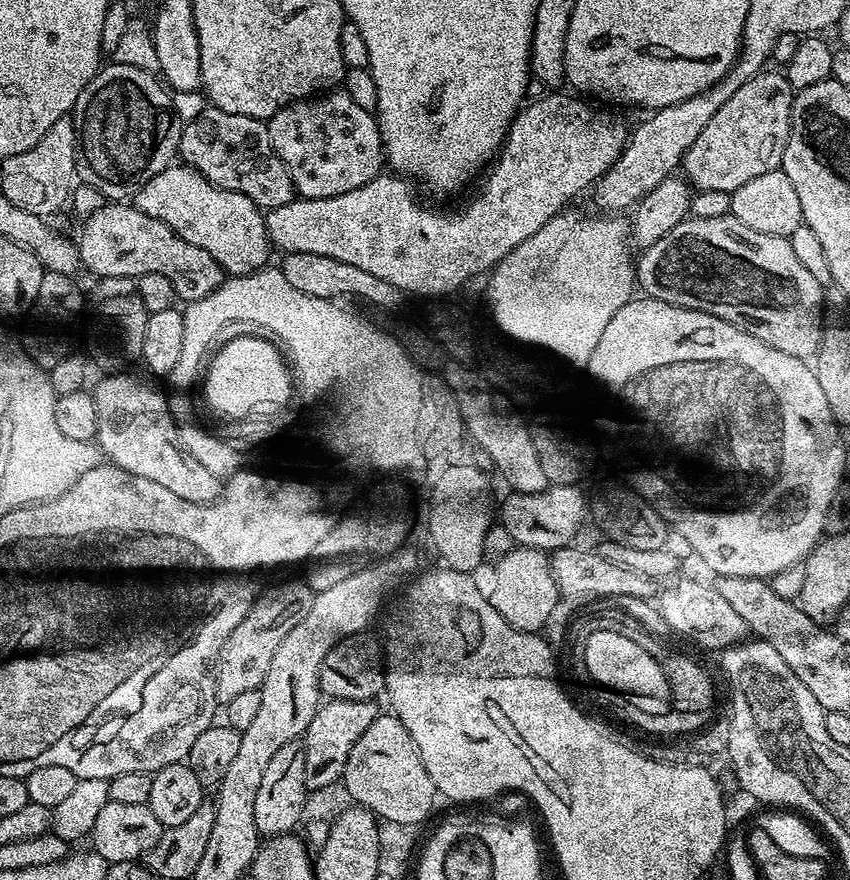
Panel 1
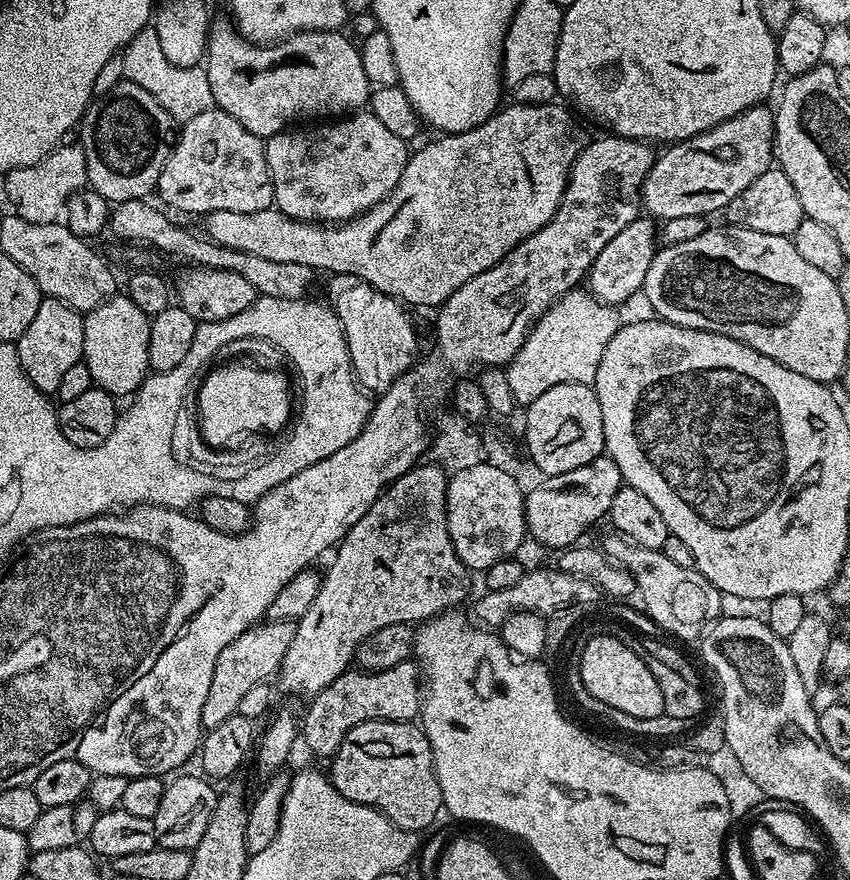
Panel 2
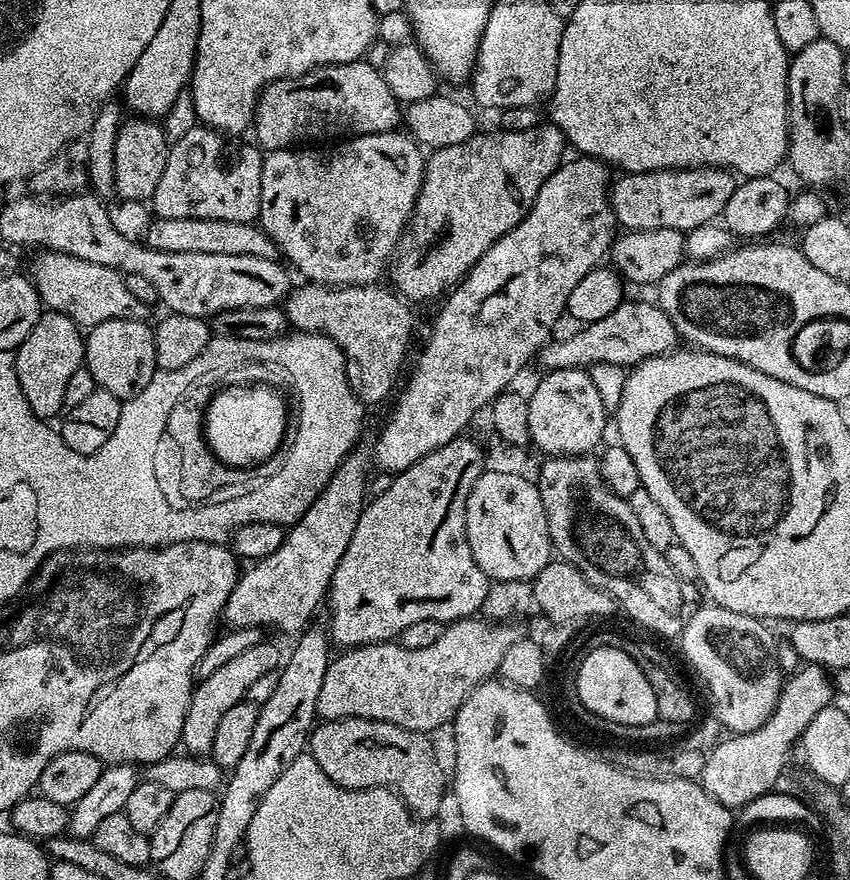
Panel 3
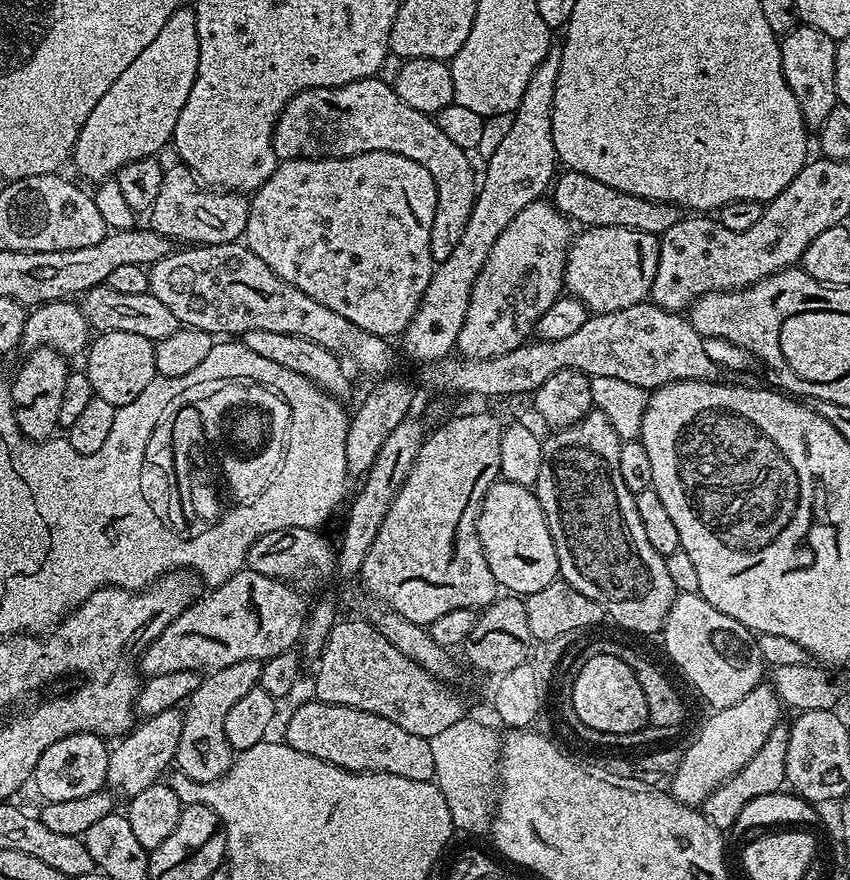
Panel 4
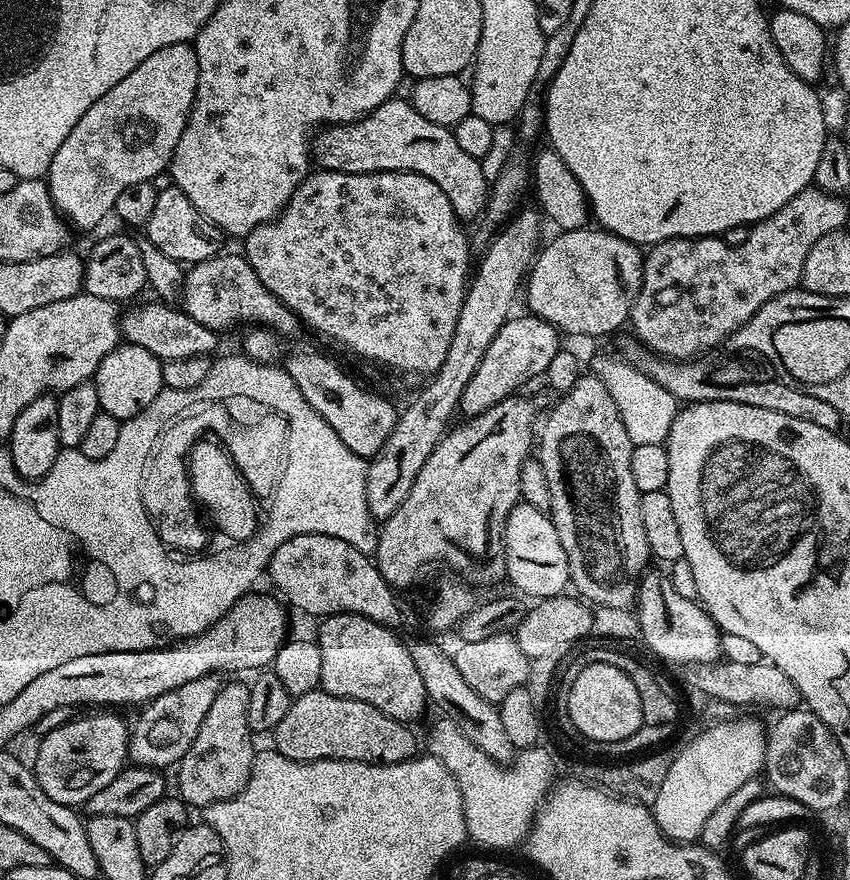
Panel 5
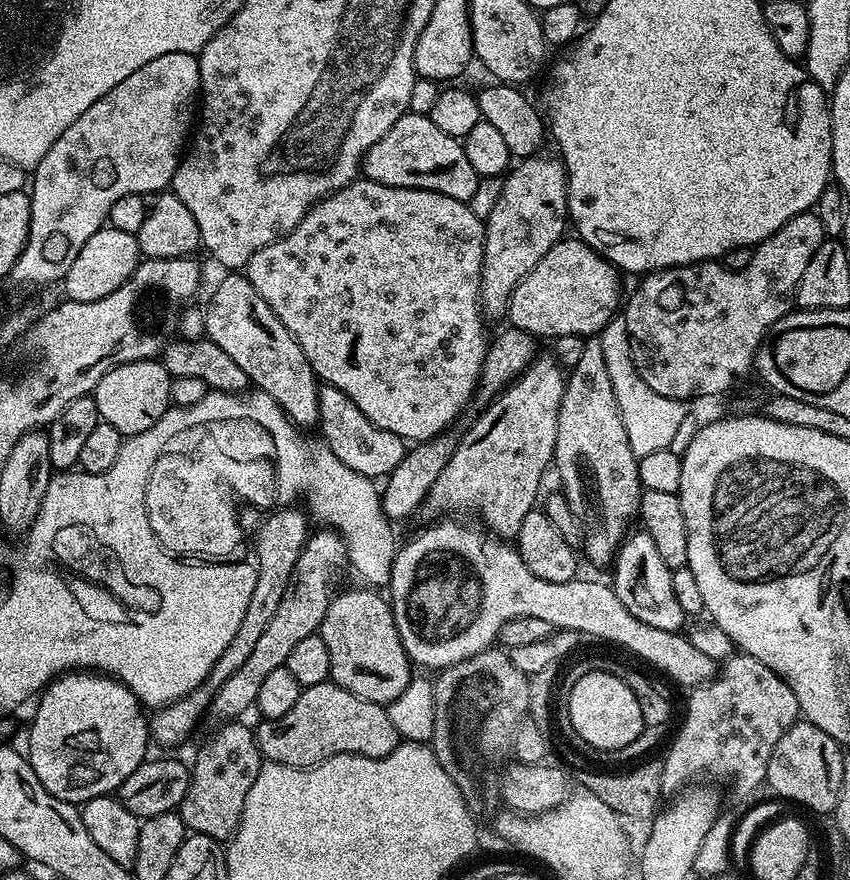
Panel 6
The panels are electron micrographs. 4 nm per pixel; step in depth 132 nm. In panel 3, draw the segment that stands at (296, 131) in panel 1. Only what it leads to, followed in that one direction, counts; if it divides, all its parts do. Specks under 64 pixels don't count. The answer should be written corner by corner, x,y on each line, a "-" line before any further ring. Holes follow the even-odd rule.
400,130
366,134
365,136
352,136
343,142
333,143
331,146
293,146
280,148
277,152
268,152
264,156
264,165
262,166
262,198
260,199
260,214
258,217
259,227
263,228
265,234
276,243
279,255
293,269
296,267
304,275
303,279
305,281
313,284
329,285
334,288
350,287
352,285
375,285
380,280
378,278
383,272
385,275
390,261
395,257
398,245
408,227
408,222
412,218
412,211
424,181
425,163
426,156
422,151
421,145

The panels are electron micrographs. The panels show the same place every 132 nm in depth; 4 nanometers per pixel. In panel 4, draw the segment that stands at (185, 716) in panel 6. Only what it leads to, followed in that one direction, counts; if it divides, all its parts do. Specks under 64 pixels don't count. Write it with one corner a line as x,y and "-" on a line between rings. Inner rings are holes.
179,707
167,708
162,710
162,714
154,714
141,719
119,741
121,744
109,751
106,766
107,787
113,793
121,792
124,798
131,798
142,794
142,790
146,790
146,786
157,784
161,777
173,767
178,750
178,738
182,738
183,722
184,713

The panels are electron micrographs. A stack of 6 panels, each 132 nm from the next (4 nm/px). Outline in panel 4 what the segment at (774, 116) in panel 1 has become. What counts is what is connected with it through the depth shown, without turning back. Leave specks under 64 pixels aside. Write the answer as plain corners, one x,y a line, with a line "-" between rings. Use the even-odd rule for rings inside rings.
571,170
561,171
555,177
550,188
550,200
569,221
589,228
622,226
630,230
659,234
670,230
670,226
674,226
674,222
682,218
681,209
677,205
631,196
622,190
614,190
614,186
606,186
606,182
598,182
586,174

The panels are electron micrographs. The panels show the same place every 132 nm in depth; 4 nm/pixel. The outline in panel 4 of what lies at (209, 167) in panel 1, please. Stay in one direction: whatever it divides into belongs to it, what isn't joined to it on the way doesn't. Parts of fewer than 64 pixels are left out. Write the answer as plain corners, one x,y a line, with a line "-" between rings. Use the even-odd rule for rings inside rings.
172,178
165,179
163,186
160,187
158,198
154,198
154,206
147,213
147,223
154,231
168,237
169,241
172,242
176,242
176,240
188,240
184,242
203,246
205,244
230,244
239,241
246,230
248,204
245,201
240,201
243,199
236,194
217,194
212,190
204,191
208,192
195,192
192,188
176,188
176,184
172,181

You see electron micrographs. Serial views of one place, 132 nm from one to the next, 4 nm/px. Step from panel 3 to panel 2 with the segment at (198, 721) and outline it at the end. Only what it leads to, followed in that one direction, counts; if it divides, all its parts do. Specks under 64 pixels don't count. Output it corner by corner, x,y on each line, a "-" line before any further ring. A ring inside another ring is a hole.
269,620
257,622
252,627
247,628
222,654
218,654
218,662
214,662
214,678
210,678
210,694
206,694
206,706
202,706
202,725
205,729
219,726
221,722
226,722
226,718
236,715
238,702
250,689
259,684
271,681
277,675
282,666
282,658
286,658
286,650
290,650
290,642
294,642
295,623
290,620

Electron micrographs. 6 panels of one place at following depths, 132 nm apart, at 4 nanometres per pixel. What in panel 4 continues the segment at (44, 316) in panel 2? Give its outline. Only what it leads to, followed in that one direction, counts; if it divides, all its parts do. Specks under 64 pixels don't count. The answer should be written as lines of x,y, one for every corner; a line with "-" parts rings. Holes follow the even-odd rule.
34,348
27,353
28,361
21,366
16,377
11,377
10,391
12,394
12,407
16,409
16,424
22,430
27,440
51,440
57,435
56,427
61,427
62,421
62,394
68,381
70,371
69,361
55,348

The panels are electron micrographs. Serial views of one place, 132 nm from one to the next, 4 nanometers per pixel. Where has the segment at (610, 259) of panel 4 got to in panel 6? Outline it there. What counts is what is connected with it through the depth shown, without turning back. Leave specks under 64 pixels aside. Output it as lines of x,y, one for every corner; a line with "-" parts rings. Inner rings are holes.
562,238
553,248
546,250
546,258
542,258
542,262
518,282
508,300
506,320
511,327
537,338
555,338
562,334
592,338
617,315
622,304
622,276
616,265
602,258
583,240
568,239

